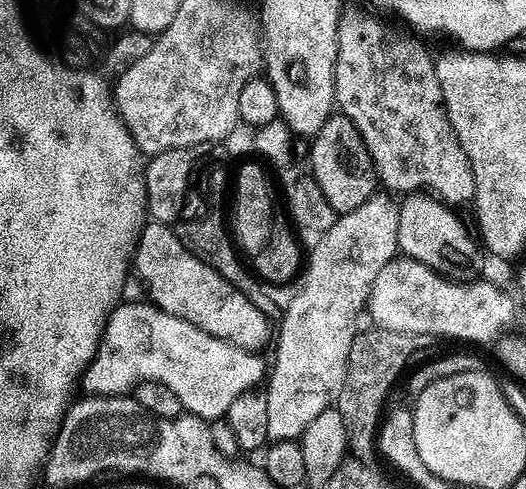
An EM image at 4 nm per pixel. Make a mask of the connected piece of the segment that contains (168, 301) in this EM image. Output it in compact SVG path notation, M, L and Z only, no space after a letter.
M154 221L144 222L143 232L135 244L133 271L139 274L140 281L147 286L146 298L154 306L189 321L213 337L254 352L263 349L259 347L266 345L270 335L272 338L273 327L267 316L217 269L187 251L176 237L174 226Z

